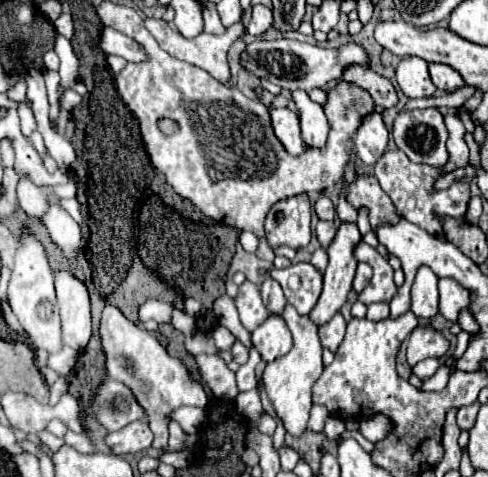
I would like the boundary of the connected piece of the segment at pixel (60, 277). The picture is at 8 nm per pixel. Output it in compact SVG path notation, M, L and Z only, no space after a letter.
M68 269L54 273L54 285L60 305L64 343L76 351L82 351L92 335L90 293L84 281L76 279Z

